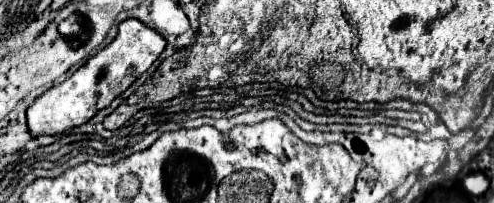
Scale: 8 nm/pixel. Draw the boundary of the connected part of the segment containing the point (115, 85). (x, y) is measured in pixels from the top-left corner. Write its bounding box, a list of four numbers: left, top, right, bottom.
[28,19,166,135]

